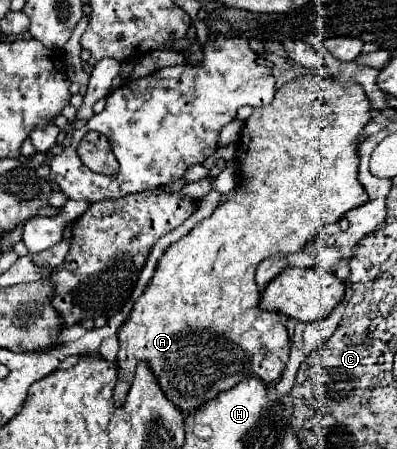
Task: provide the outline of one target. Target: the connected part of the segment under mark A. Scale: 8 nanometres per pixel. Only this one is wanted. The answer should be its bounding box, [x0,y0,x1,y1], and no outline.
[115,73,371,417]

